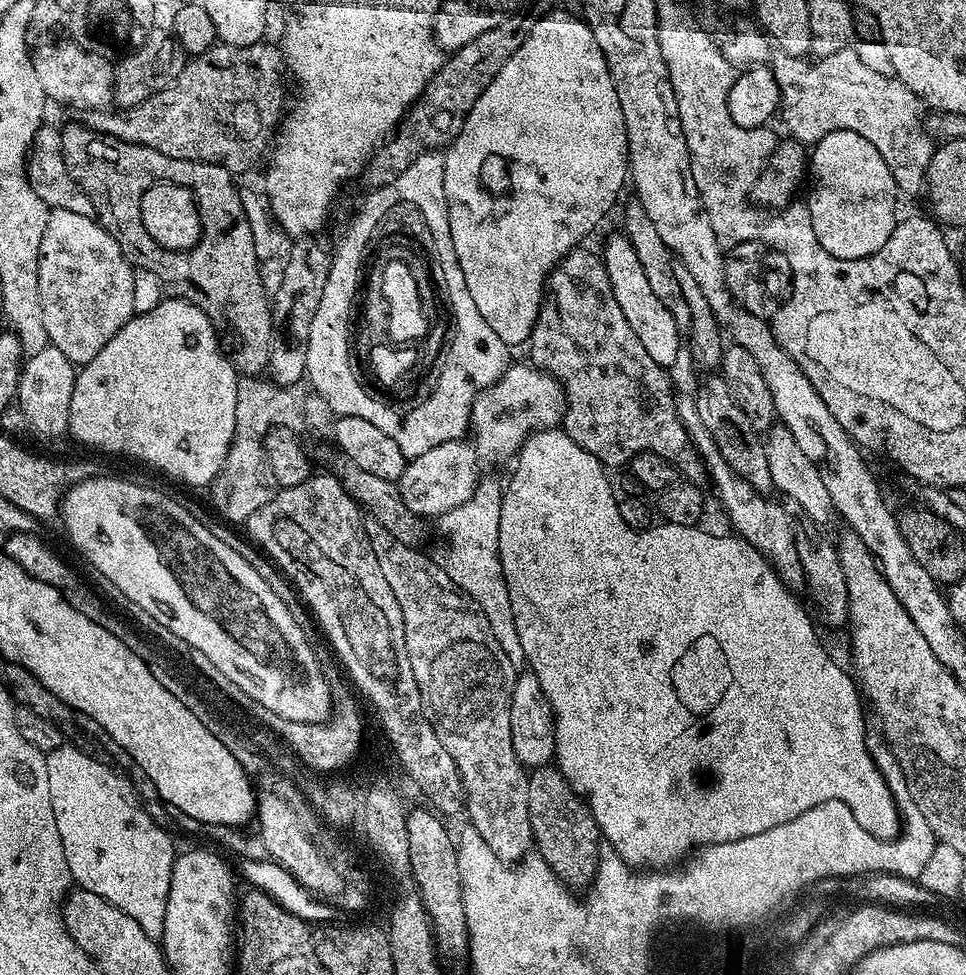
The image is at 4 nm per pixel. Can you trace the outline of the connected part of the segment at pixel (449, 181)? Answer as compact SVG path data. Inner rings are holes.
M549 14L549 15L546 15L546 16L544 16L544 17L543 17L543 18L542 18L542 19L540 19L540 20L539 20L539 22L538 22L538 23L537 23L537 24L536 24L536 25L535 25L535 26L534 26L534 30L530 30L530 34L529 34L529 35L528 35L528 37L527 37L527 38L526 38L526 42L522 42L522 46L518 46L518 51L516 51L516 53L514 53L514 58L510 58L510 62L506 62L506 66L505 66L505 67L504 67L504 68L503 68L503 69L502 69L502 70L498 70L498 74L497 74L497 75L496 75L496 76L495 76L495 78L494 78L494 79L492 79L492 81L491 81L491 82L490 82L490 86L486 86L486 90L482 90L482 94L481 94L481 95L480 95L480 97L479 97L479 98L478 98L478 102L474 102L474 106L473 106L473 107L472 107L472 109L471 109L471 110L469 110L469 112L468 112L468 117L467 117L467 118L465 118L465 119L464 119L464 129L463 129L463 130L462 130L462 131L460 131L460 133L458 133L458 135L456 135L456 138L455 138L455 140L453 140L453 141L452 141L452 143L451 143L451 144L449 144L449 145L448 145L448 147L447 147L447 149L446 149L446 151L445 151L445 152L444 152L444 153L443 153L443 155L444 155L444 162L445 162L445 190L446 190L446 202L447 202L447 203L448 203L448 221L449 221L449 222L450 222L450 238L451 238L451 239L452 239L452 245L453 245L453 246L454 246L454 254L455 254L455 255L456 255L456 261L457 261L457 262L458 262L458 266L462 266L462 277L463 277L463 280L464 280L464 281L465 281L465 282L466 282L466 290L470 290L470 298L474 298L474 303L475 303L475 305L477 305L477 306L478 306L478 311L479 311L479 312L481 312L481 314L482 314L482 315L483 315L483 317L484 317L484 318L486 318L486 323L488 323L488 325L490 325L490 326L491 326L491 328L493 328L493 329L494 329L494 334L498 334L498 338L502 338L502 342L506 342L506 343L507 343L507 344L509 344L509 345L510 345L510 346L516 346L516 344L520 344L520 345L523 345L523 344L524 344L524 343L525 343L525 341L527 341L527 339L528 339L528 337L529 337L529 336L531 336L531 334L532 334L532 331L533 331L533 330L534 330L534 326L535 326L535 325L536 325L536 319L537 319L537 318L538 318L538 314L539 314L539 313L540 313L540 301L541 301L541 300L543 300L543 299L544 299L544 294L545 294L545 291L546 291L546 281L547 281L547 280L548 280L548 279L549 279L549 277L551 277L551 274L552 274L552 271L553 271L553 270L554 270L554 269L555 269L555 268L556 268L556 266L557 266L557 261L559 261L559 260L560 260L560 259L561 259L561 256L562 256L562 254L567 254L567 253L569 253L569 252L571 252L571 251L572 251L572 249L573 249L573 248L575 248L575 247L577 247L577 246L580 246L580 245L583 245L583 244L584 244L584 243L585 243L585 241L587 241L587 240L584 240L584 239L586 239L586 238L587 238L587 236L588 236L588 235L590 235L590 234L591 234L591 232L592 232L592 231L594 231L594 230L595 230L595 228L596 228L596 227L598 227L598 226L599 226L599 224L600 224L600 223L602 223L602 222L603 222L603 220L604 220L604 215L606 215L606 214L607 214L607 212L608 212L608 211L610 211L610 210L611 210L611 208L612 208L612 207L614 207L614 206L615 206L615 204L616 204L616 199L618 199L618 198L619 198L619 196L620 196L620 191L622 191L622 190L623 190L623 188L624 188L624 184L625 184L625 188L626 188L626 181L627 181L627 180L628 180L628 179L629 179L629 176L630 176L630 169L629 169L629 166L628 166L628 139L627 139L627 138L626 138L626 122L625 122L625 121L624 121L624 119L623 119L623 118L622 118L622 106L621 106L621 105L620 105L620 104L619 104L619 103L618 103L618 90L614 90L614 78L610 78L610 70L609 70L609 69L608 69L608 63L607 63L607 62L606 62L606 58L605 58L605 57L604 57L604 55L603 55L603 54L602 54L602 46L598 46L598 38L594 38L594 34L593 34L593 33L592 33L592 28L591 28L591 26L589 26L589 25L588 25L588 23L586 23L586 22L585 22L585 21L584 21L584 20L583 20L583 19L581 19L581 17L580 17L580 16L579 16L579 15L576 15L576 16L577 16L577 17L576 17L576 16L556 16L556 15L557 15L557 14Z

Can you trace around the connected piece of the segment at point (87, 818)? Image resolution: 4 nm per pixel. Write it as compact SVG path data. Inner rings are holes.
M71 746L47 753L47 758L50 802L56 811L54 822L58 822L58 834L62 838L73 881L83 891L98 894L98 898L106 898L114 906L130 914L130 918L140 923L146 934L154 938L163 937L170 878L178 855L178 848L172 845L172 840L168 837L169 829L165 825L154 823L151 814L138 799L133 785L126 782L115 767L107 768L102 761Z

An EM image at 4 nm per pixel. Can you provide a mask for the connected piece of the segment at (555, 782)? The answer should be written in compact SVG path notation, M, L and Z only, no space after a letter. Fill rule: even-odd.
M555 766L531 769L528 778L528 805L530 806L530 826L535 851L552 867L552 873L563 880L569 888L580 890L593 883L596 871L600 868L602 855L602 837L594 814L588 808L588 801L578 795L566 782L566 778Z

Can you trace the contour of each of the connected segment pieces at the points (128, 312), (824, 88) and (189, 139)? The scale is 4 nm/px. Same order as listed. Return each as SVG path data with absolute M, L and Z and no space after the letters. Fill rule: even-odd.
M53 208L49 211L38 258L38 294L42 298L43 321L51 347L61 350L77 366L92 361L106 342L135 315L132 265L99 220L74 214L72 210Z
M851 47L838 50L837 53L820 59L788 56L785 52L777 51L776 57L770 61L774 78L780 87L779 115L784 116L784 124L788 127L787 135L793 140L800 141L805 146L815 145L826 134L834 130L854 130L854 134L862 134L878 154L882 154L882 162L890 166L890 174L894 174L894 182L901 193L908 196L921 195L924 188L924 176L932 161L934 140L926 131L925 121L920 120L922 101L915 96L895 75L877 74L865 66L858 54Z
M217 43L201 56L191 57L180 77L146 102L123 109L119 113L121 116L115 116L112 110L94 108L83 113L82 123L104 136L125 140L127 144L141 144L170 158L204 160L207 164L221 164L233 174L244 172L260 159L265 159L266 149L273 143L274 133L282 123L282 109L285 107L284 92L280 89L280 75L283 77L286 72L284 57L275 43L268 43L251 44L245 48Z

